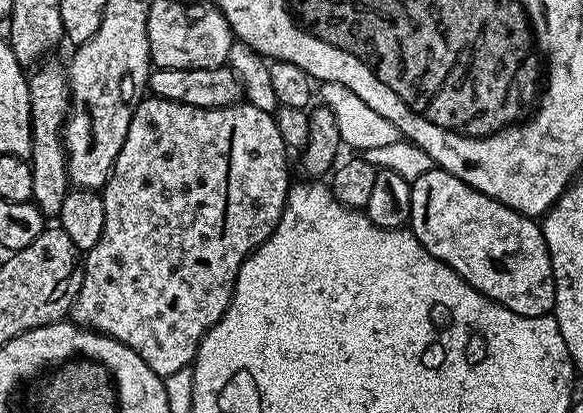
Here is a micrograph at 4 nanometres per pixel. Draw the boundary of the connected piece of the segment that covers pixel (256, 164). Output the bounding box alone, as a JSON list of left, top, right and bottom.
[70,94,289,378]

